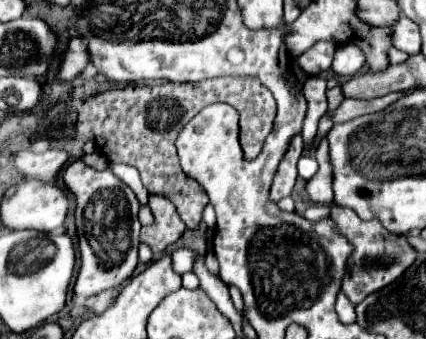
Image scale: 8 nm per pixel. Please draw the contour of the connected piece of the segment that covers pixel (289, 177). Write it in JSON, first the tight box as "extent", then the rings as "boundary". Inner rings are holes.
{"extent":[270,135,302,201],"boundary":[[[296,135],[290,145],[288,145],[288,151],[284,153],[280,165],[278,165],[278,171],[274,175],[274,183],[272,183],[272,189],[270,189],[270,197],[274,201],[280,201],[282,197],[288,197],[292,187],[294,187],[294,181],[298,177],[296,173],[296,161],[300,159],[300,153],[302,153],[302,135]]]}

